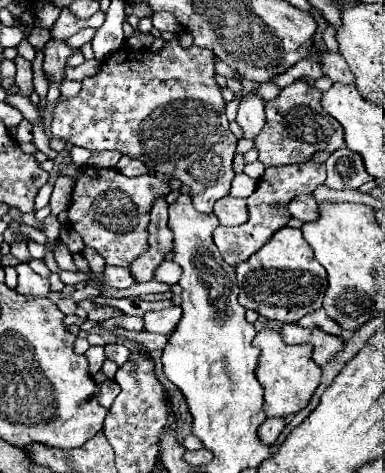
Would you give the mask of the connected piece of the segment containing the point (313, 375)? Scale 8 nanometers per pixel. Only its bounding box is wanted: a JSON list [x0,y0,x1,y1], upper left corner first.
[256,330,322,416]

